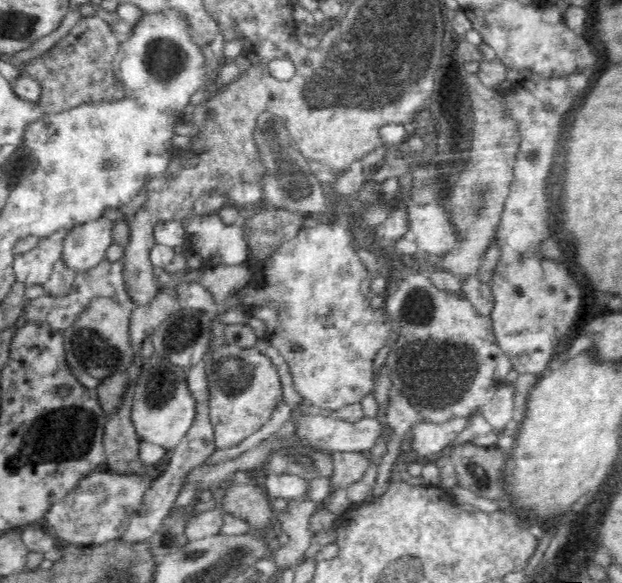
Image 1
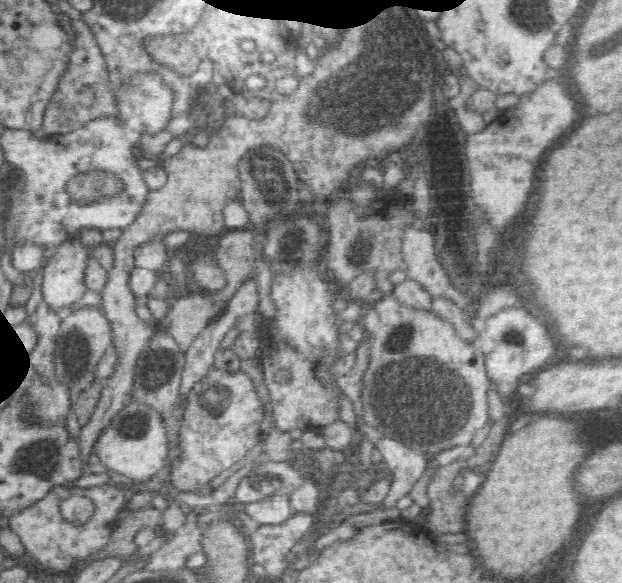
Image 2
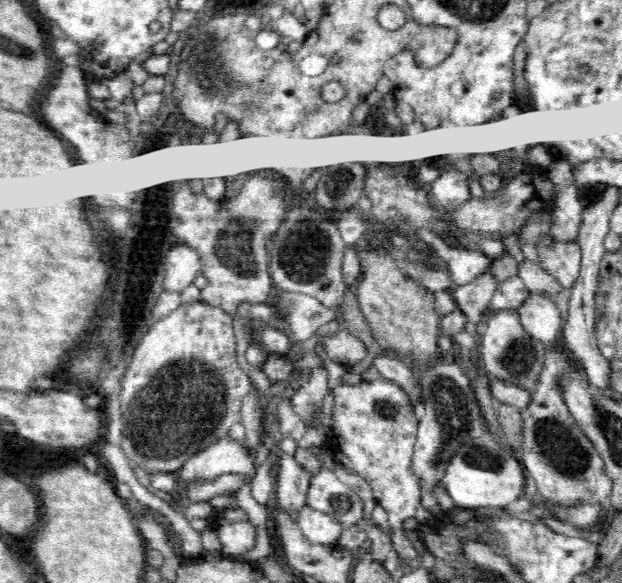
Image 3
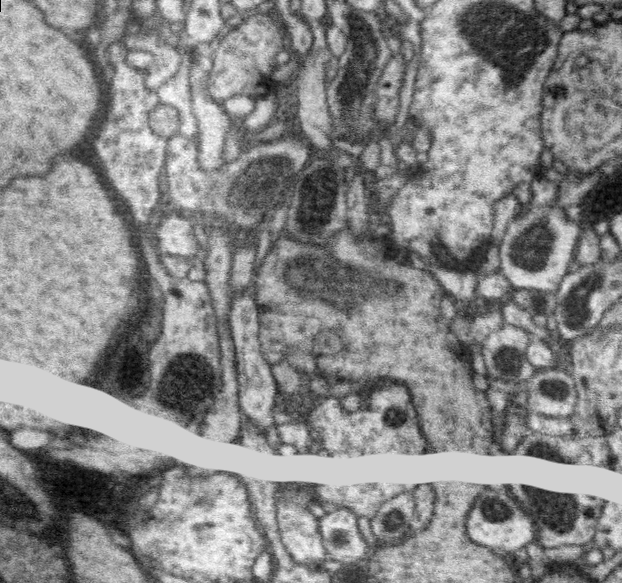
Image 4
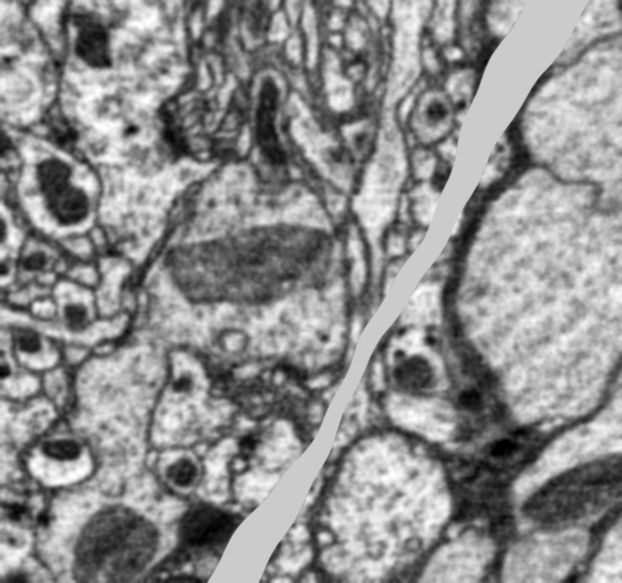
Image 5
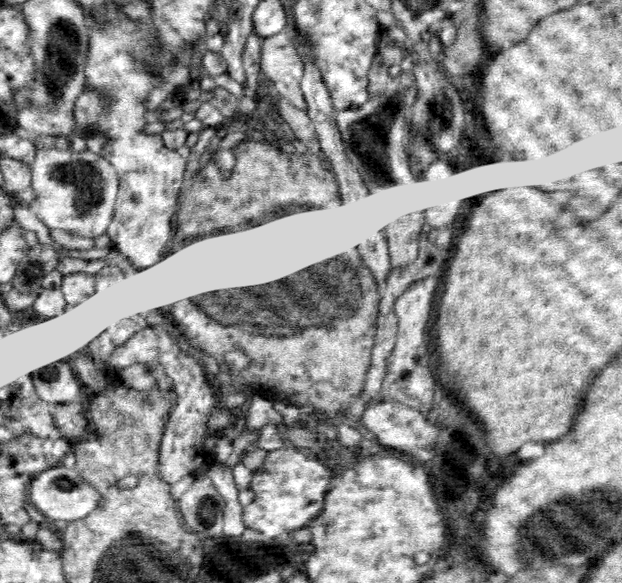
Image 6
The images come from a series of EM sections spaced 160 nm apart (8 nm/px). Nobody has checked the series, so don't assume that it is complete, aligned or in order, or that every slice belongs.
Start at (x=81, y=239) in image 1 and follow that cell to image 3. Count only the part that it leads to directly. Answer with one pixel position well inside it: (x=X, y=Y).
(x=538, y=315)

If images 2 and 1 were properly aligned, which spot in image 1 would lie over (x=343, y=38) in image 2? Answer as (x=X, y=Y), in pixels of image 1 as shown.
(x=348, y=10)

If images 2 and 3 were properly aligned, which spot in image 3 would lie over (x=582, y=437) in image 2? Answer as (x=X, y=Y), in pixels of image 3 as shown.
(x=16, y=456)

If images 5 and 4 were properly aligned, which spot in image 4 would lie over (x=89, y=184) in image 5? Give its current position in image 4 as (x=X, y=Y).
(x=504, y=225)

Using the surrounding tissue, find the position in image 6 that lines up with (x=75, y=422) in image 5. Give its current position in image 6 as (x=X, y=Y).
(x=95, y=451)

